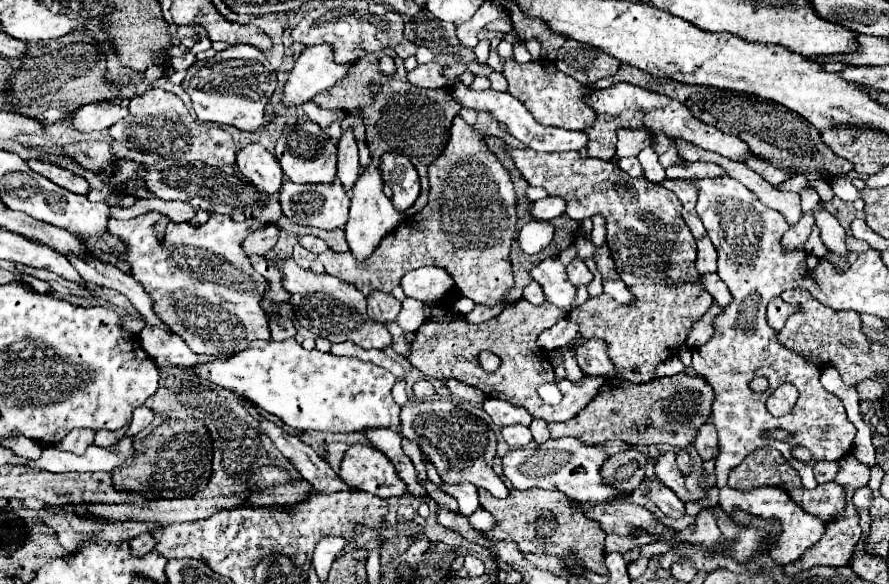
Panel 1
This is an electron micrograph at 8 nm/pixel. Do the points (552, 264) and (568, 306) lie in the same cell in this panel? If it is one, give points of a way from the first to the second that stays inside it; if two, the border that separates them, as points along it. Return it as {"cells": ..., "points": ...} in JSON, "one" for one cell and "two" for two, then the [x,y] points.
{"cells":"one","points":[[557,285]]}

